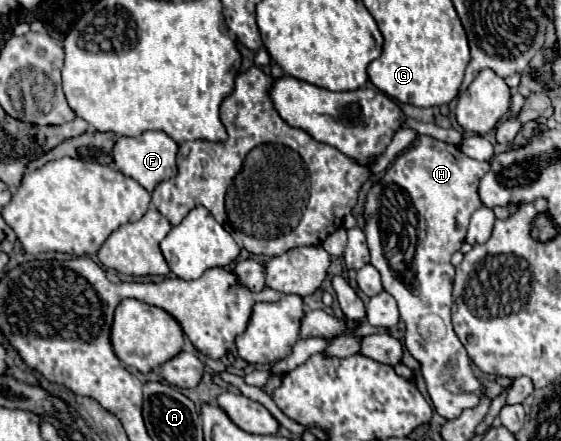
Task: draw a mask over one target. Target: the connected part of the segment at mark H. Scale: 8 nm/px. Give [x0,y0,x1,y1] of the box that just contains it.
[364,136,488,420]

